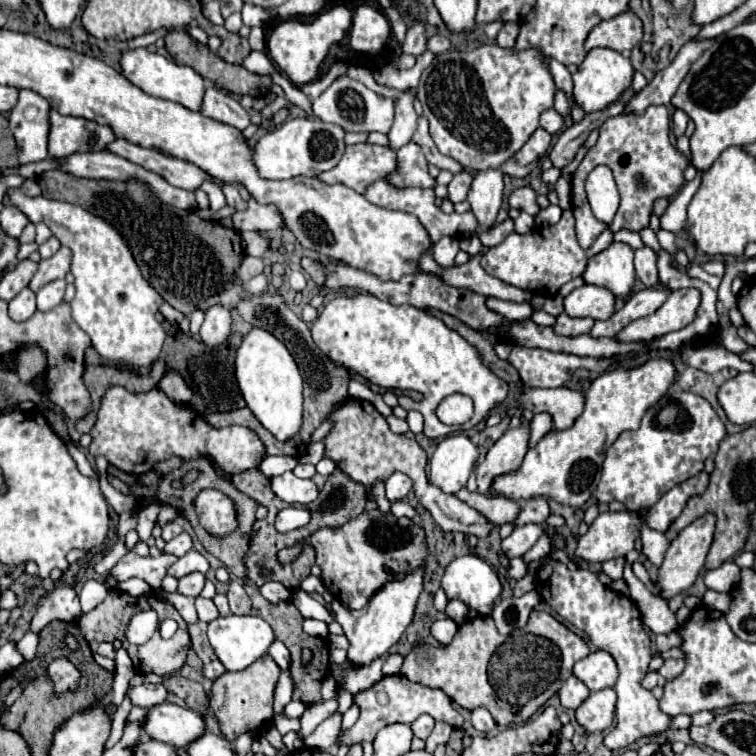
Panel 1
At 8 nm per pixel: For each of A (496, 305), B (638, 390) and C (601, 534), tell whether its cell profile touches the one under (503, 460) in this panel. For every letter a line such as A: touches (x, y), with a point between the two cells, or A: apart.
A: apart
B: touches (508, 472)
C: apart

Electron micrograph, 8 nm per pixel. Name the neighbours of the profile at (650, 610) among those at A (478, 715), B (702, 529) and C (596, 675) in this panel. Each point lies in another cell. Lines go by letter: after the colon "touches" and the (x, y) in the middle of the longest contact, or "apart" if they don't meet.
A: apart
B: touches (661, 598)
C: apart

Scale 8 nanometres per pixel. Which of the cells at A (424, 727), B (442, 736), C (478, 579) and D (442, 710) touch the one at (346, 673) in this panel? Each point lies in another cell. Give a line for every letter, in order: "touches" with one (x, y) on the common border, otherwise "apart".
A: apart
B: apart
C: apart
D: touches (370, 686)

